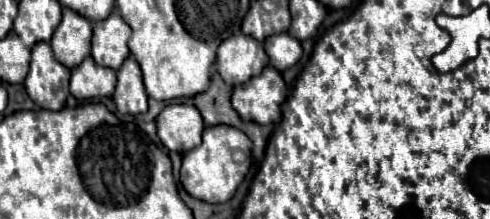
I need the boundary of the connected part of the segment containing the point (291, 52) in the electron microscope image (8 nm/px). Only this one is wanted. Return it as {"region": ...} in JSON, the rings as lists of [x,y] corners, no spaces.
{"region":[[[288,33],[272,35],[264,41],[264,49],[270,57],[270,65],[278,71],[292,67],[302,57],[302,45]]]}

